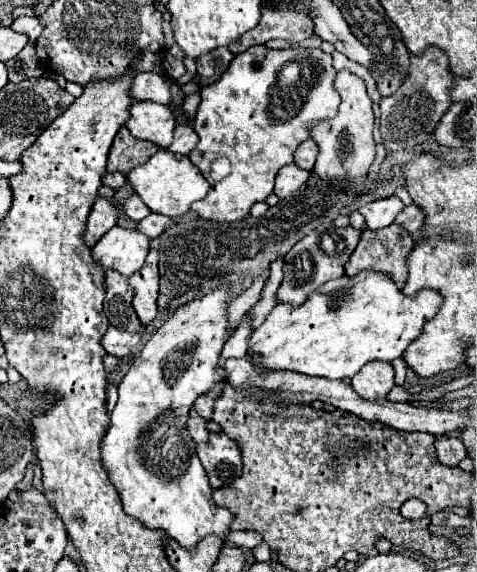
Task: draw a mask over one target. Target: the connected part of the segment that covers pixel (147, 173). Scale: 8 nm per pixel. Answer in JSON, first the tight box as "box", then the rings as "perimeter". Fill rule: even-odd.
{"box":[127,149,209,217],"perimeter":[[[159,149],[143,165],[135,167],[127,175],[127,179],[133,185],[135,193],[143,199],[143,203],[153,213],[163,213],[163,215],[169,215],[169,217],[185,215],[189,211],[191,203],[203,199],[207,195],[207,191],[209,191],[209,183],[199,173],[199,167],[193,165],[189,157],[173,155],[169,149]]]}

